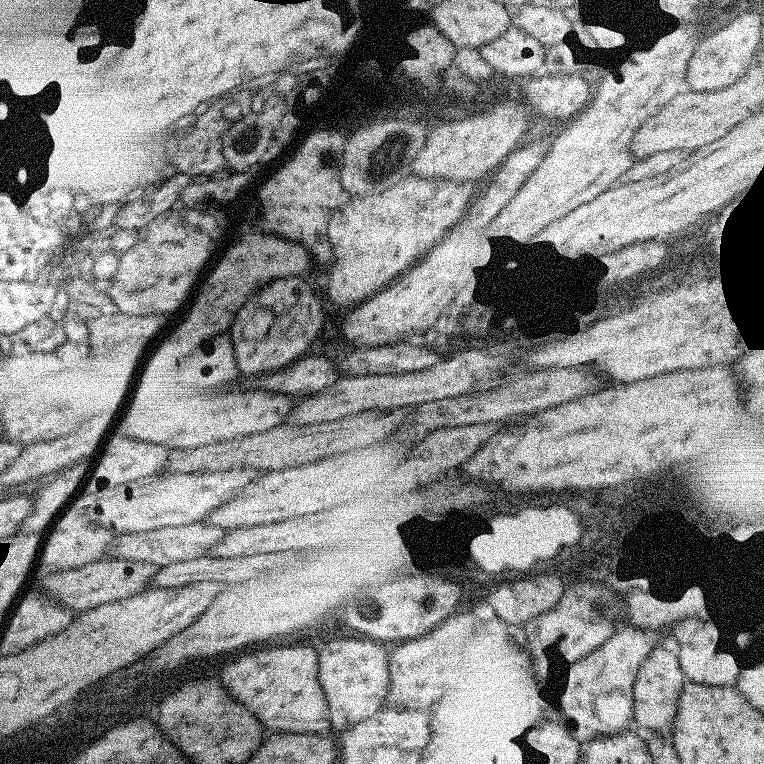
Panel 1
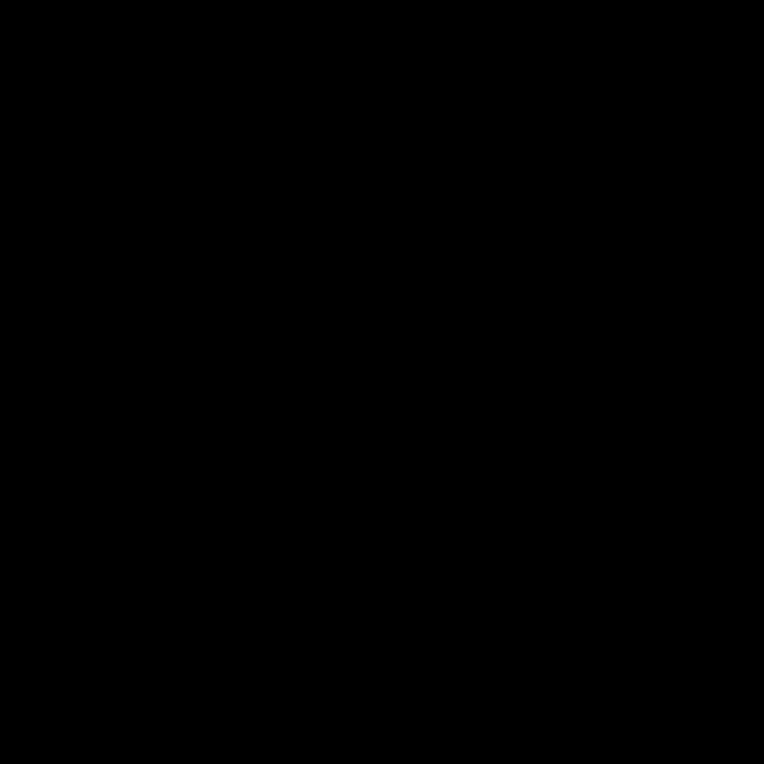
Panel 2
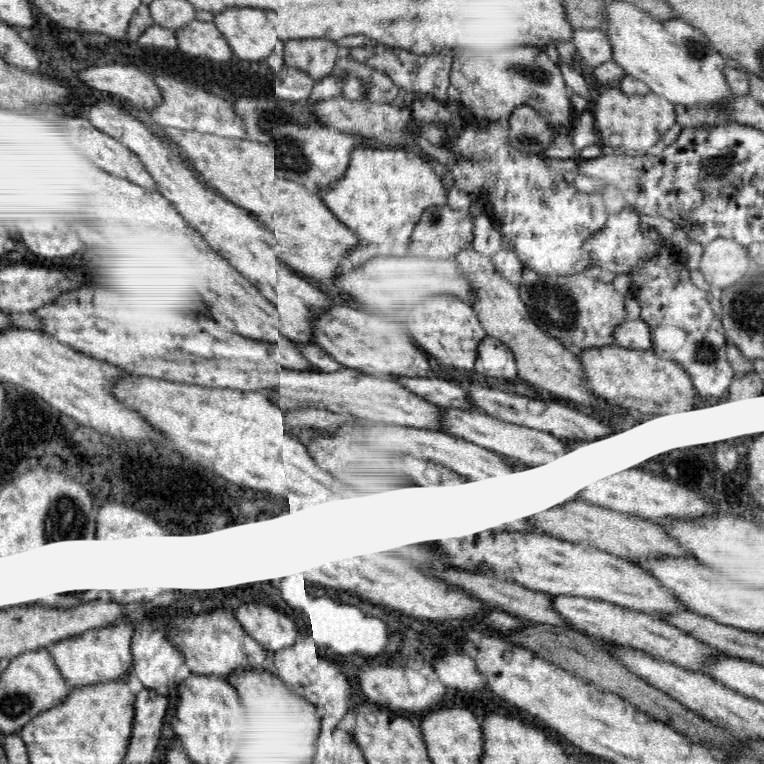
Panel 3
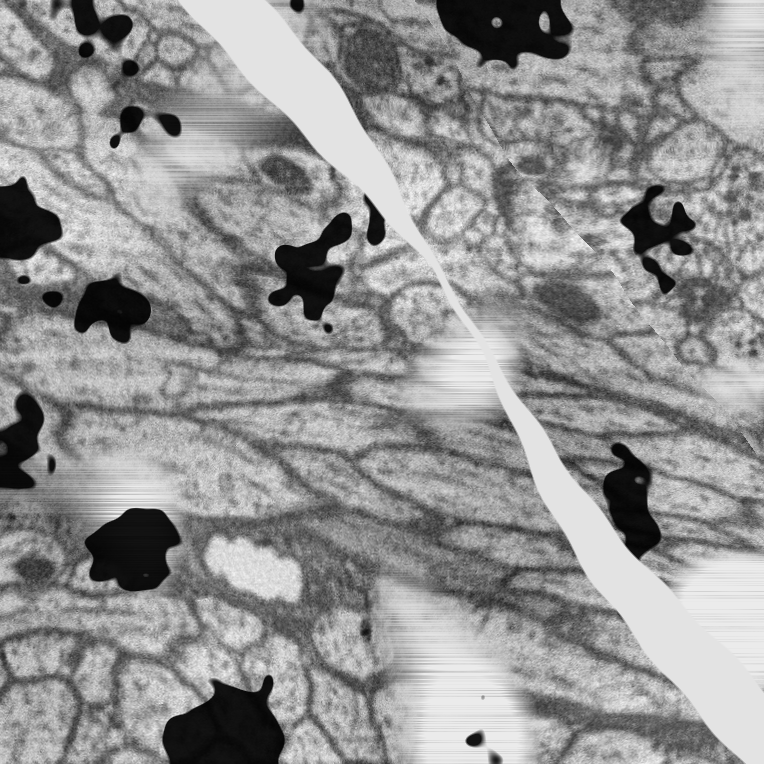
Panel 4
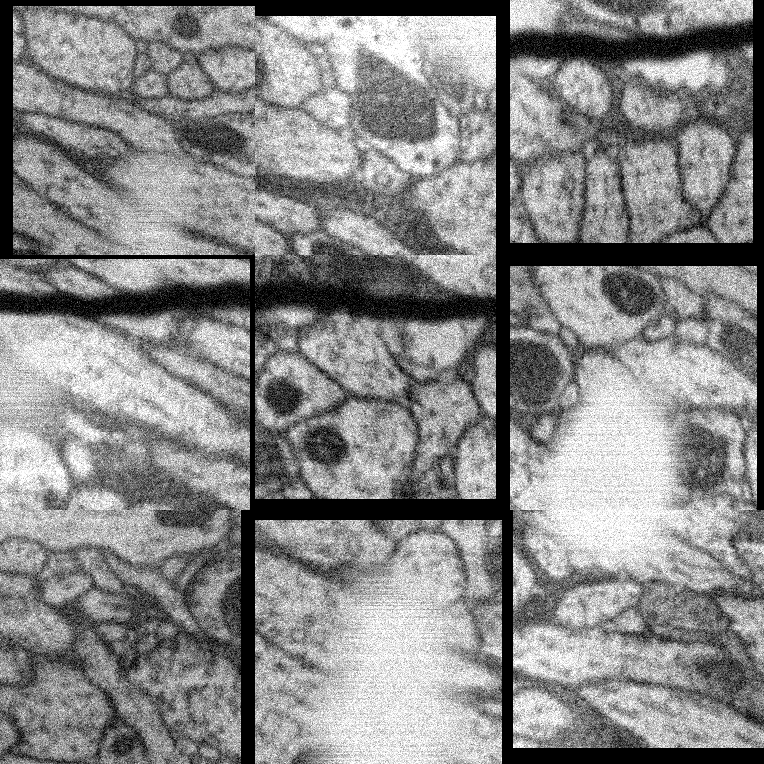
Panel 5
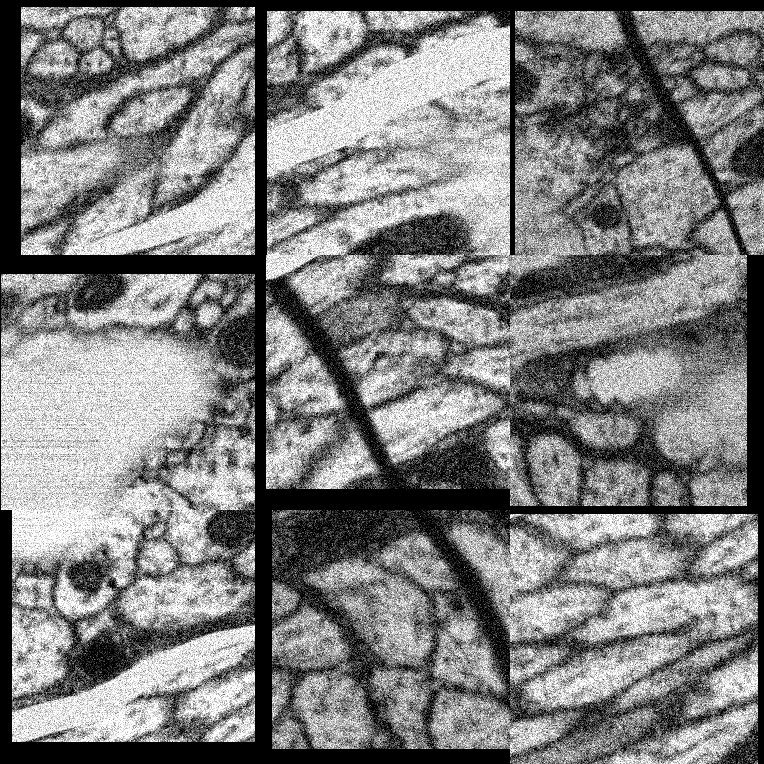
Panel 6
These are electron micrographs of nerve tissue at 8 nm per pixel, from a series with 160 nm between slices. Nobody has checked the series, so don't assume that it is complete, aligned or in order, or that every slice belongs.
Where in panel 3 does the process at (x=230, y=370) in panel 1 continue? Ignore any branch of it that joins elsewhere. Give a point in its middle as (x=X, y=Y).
(x=494, y=360)

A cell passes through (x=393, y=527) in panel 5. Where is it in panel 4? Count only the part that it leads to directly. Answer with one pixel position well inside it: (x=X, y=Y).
(x=447, y=217)

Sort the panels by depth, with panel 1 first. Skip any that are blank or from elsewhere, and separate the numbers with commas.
1, 4, 3, 6, 5

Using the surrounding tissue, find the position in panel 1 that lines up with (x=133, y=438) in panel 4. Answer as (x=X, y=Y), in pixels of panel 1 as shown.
(x=610, y=426)

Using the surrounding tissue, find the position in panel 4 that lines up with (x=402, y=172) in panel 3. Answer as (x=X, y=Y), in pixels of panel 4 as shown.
(x=396, y=154)

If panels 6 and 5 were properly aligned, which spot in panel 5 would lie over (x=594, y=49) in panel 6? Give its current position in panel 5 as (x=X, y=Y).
(x=182, y=575)

